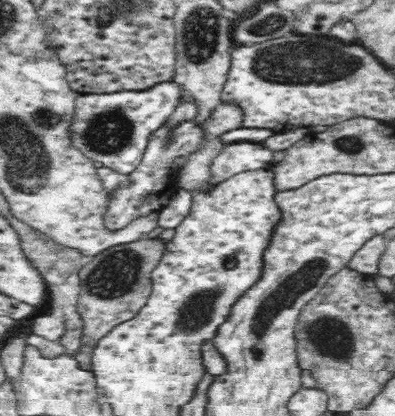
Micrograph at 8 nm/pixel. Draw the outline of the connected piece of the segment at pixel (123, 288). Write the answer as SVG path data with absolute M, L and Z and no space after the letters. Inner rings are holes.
M160 238L140 239L128 244L111 246L97 256L90 264L82 266L78 272L80 294L78 294L78 314L82 318L81 345L74 357L82 368L90 368L91 353L95 344L118 324L136 316L151 293L150 268L154 260L161 258L166 242ZM100 302L100 304L98 304Z

